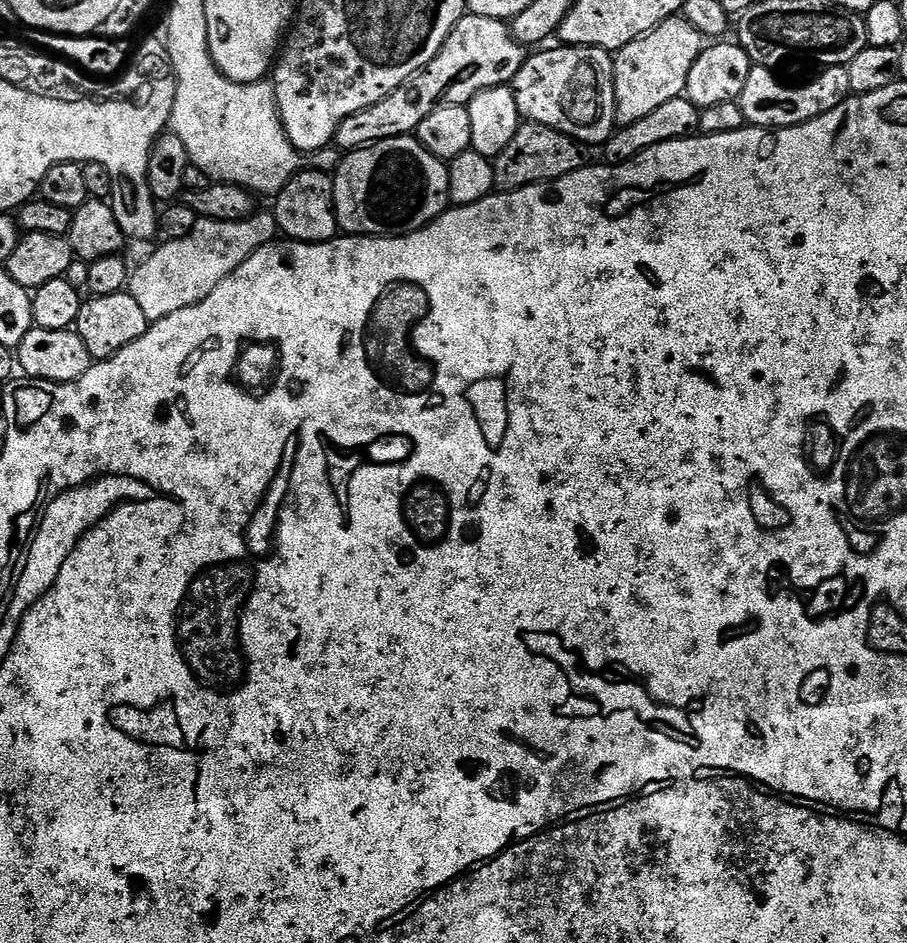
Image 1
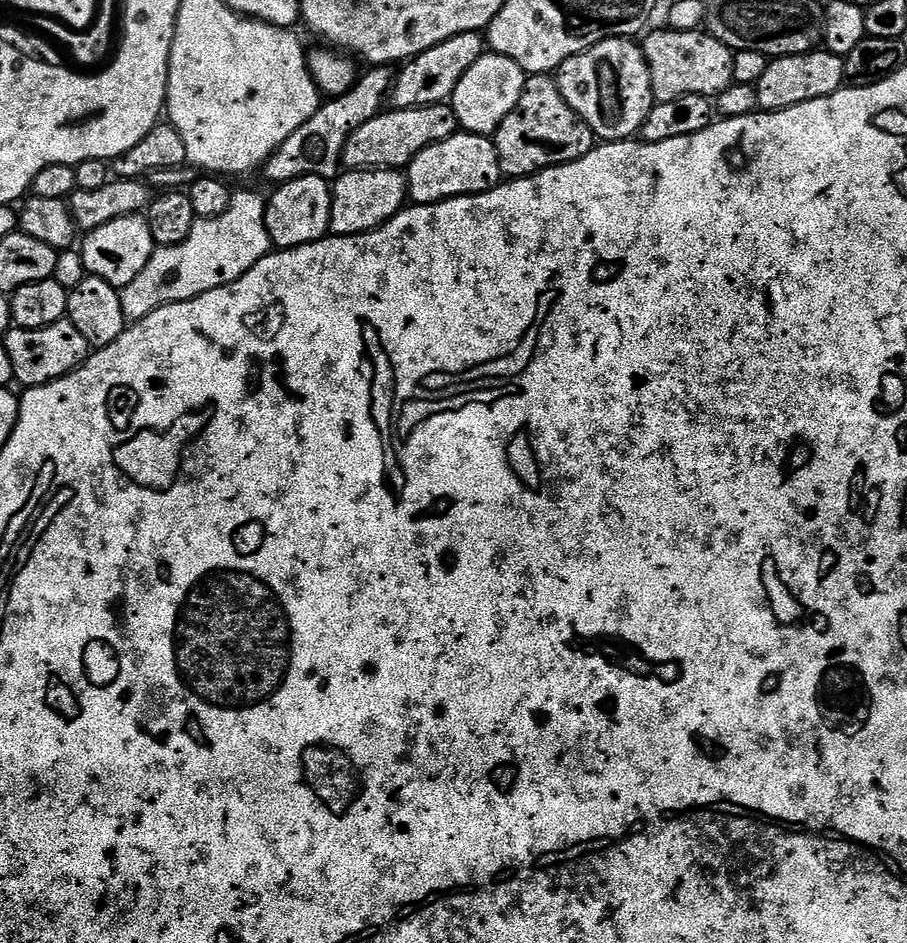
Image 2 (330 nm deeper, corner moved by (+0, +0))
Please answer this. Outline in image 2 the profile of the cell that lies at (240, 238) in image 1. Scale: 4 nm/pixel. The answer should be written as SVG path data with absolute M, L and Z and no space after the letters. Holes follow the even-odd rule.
M233 195L226 214L218 214L218 218L209 220L197 220L186 242L178 242L178 246L169 248L157 248L150 262L146 262L142 274L138 274L138 278L134 278L134 282L121 291L124 319L135 322L167 304L186 302L190 298L198 298L198 294L218 290L218 286L226 286L242 278L242 274L249 272L273 248L266 230L265 197Z

